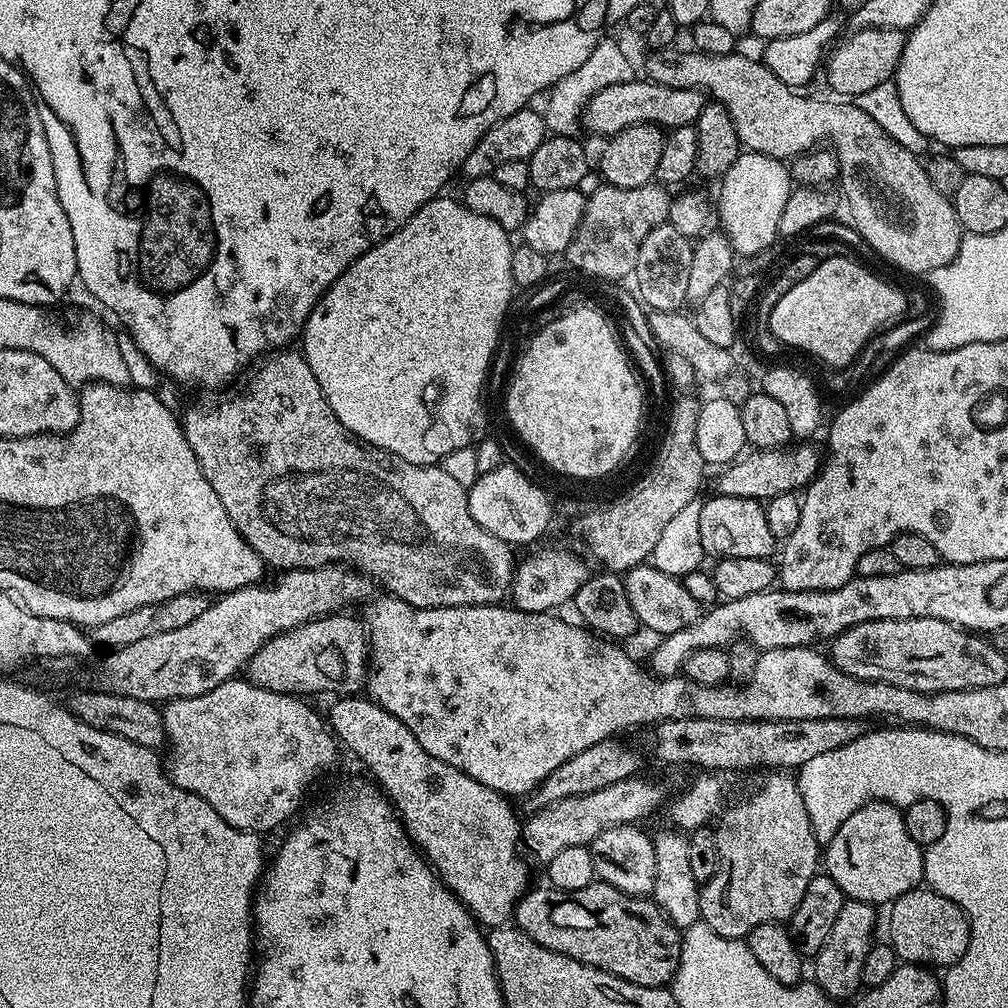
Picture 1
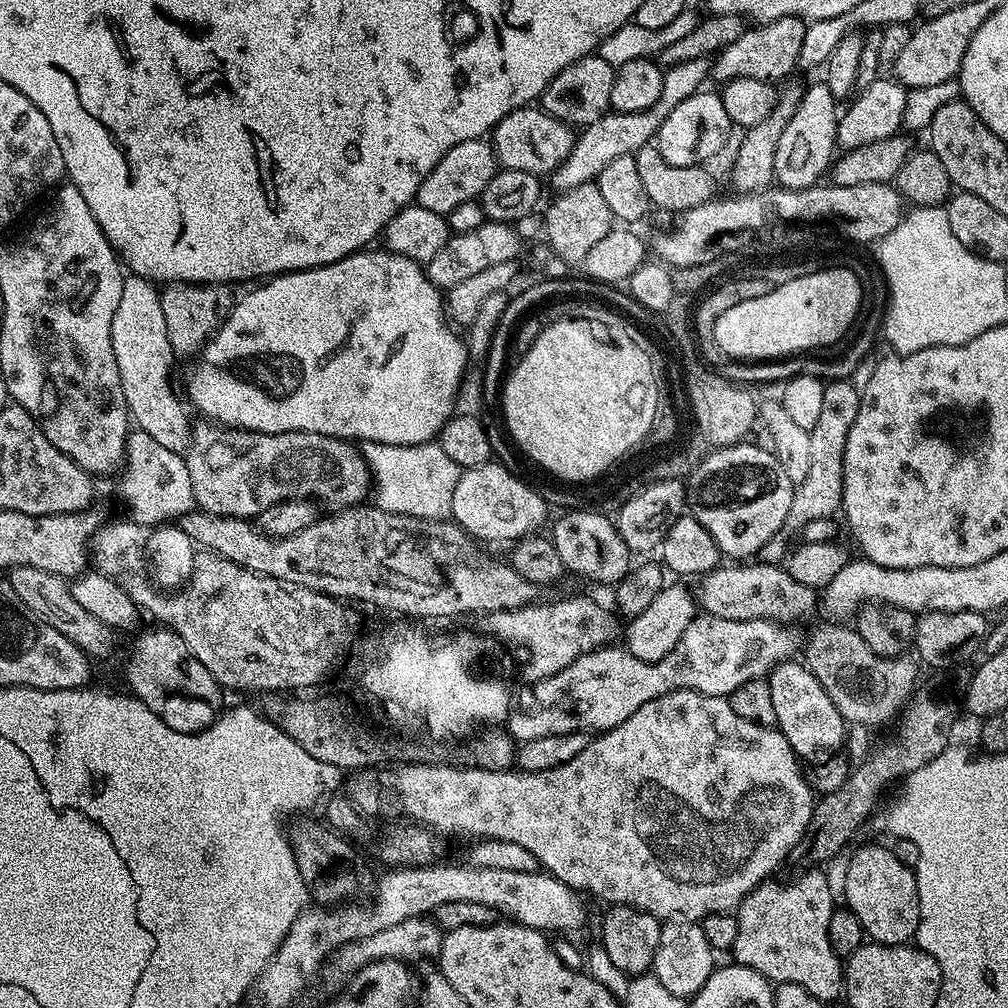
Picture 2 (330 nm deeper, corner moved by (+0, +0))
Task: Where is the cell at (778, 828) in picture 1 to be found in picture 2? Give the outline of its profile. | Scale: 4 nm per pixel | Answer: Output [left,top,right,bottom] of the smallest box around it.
[730,870,844,1002]

